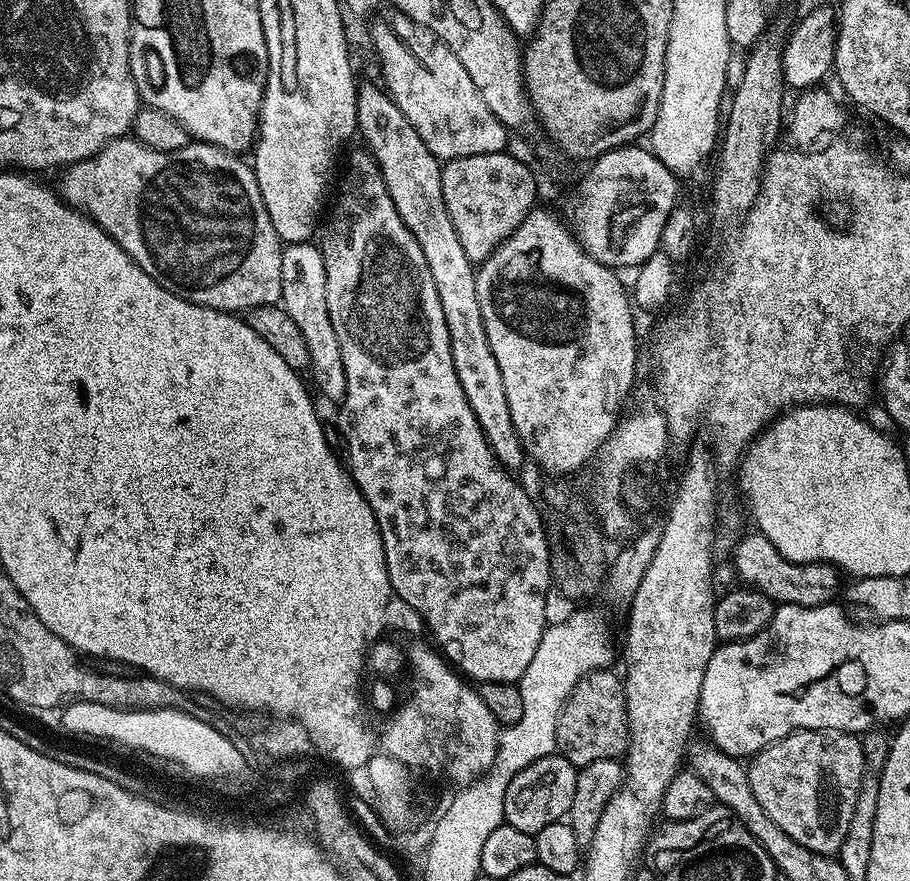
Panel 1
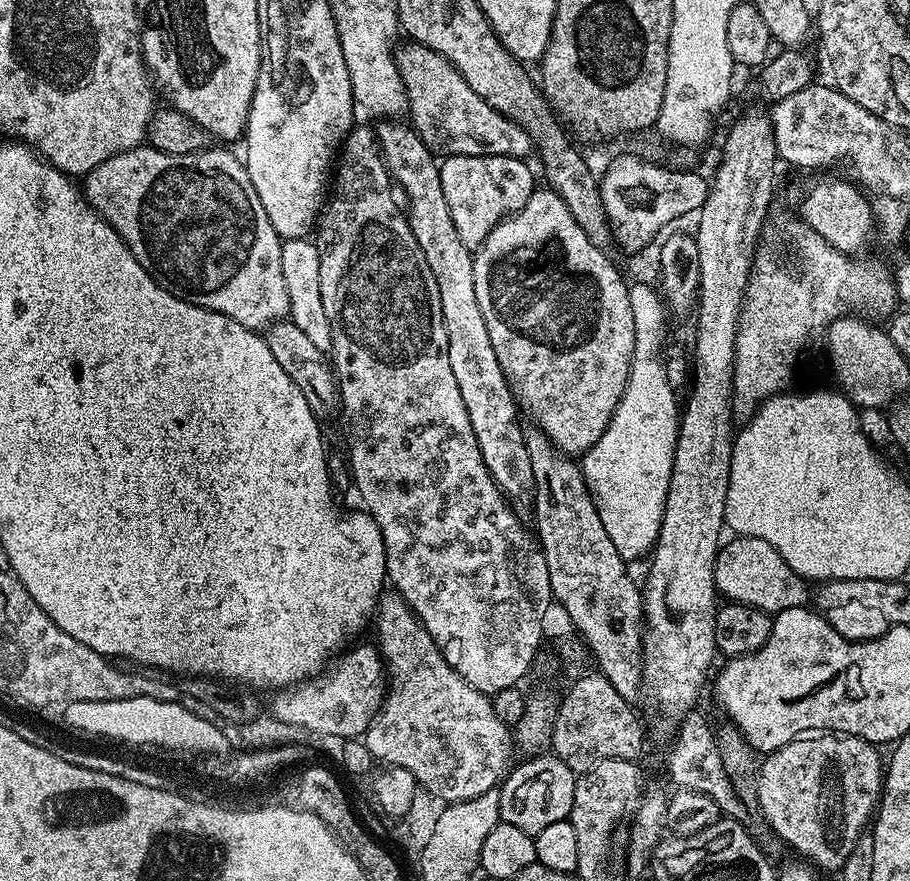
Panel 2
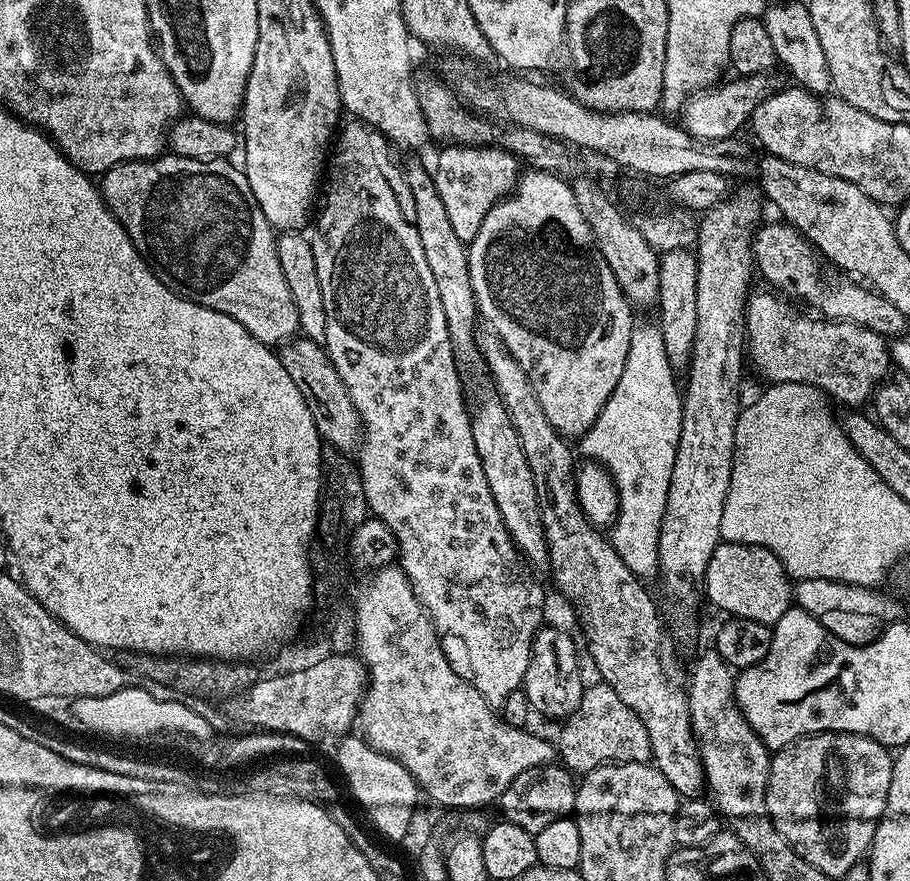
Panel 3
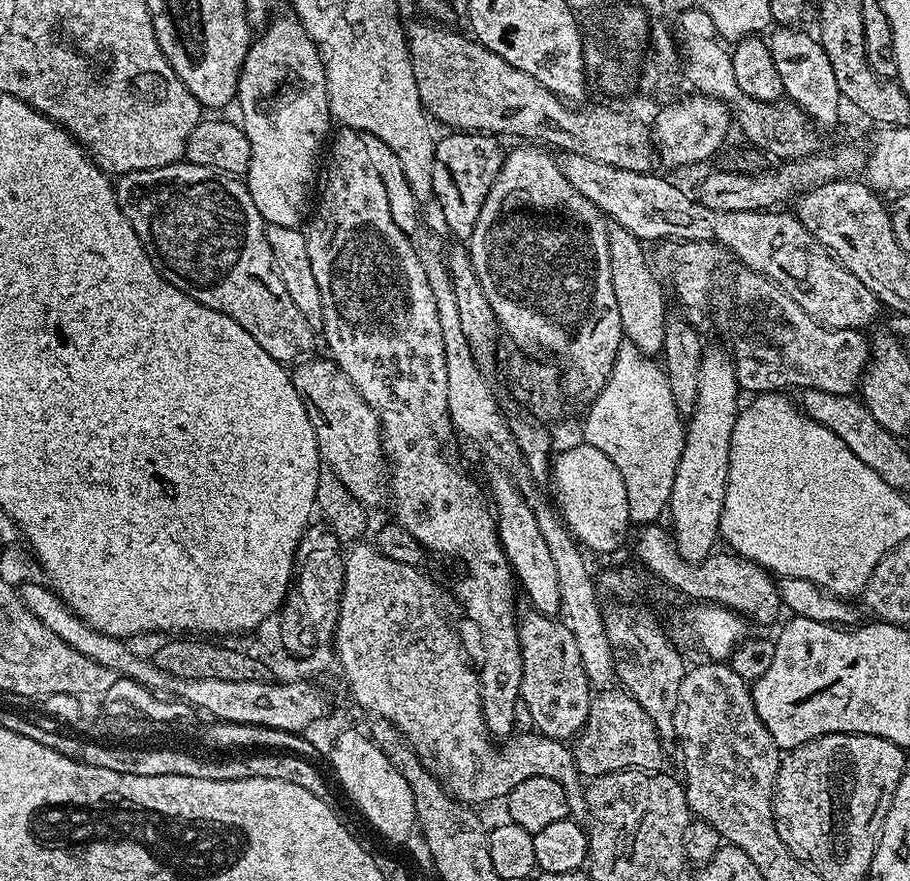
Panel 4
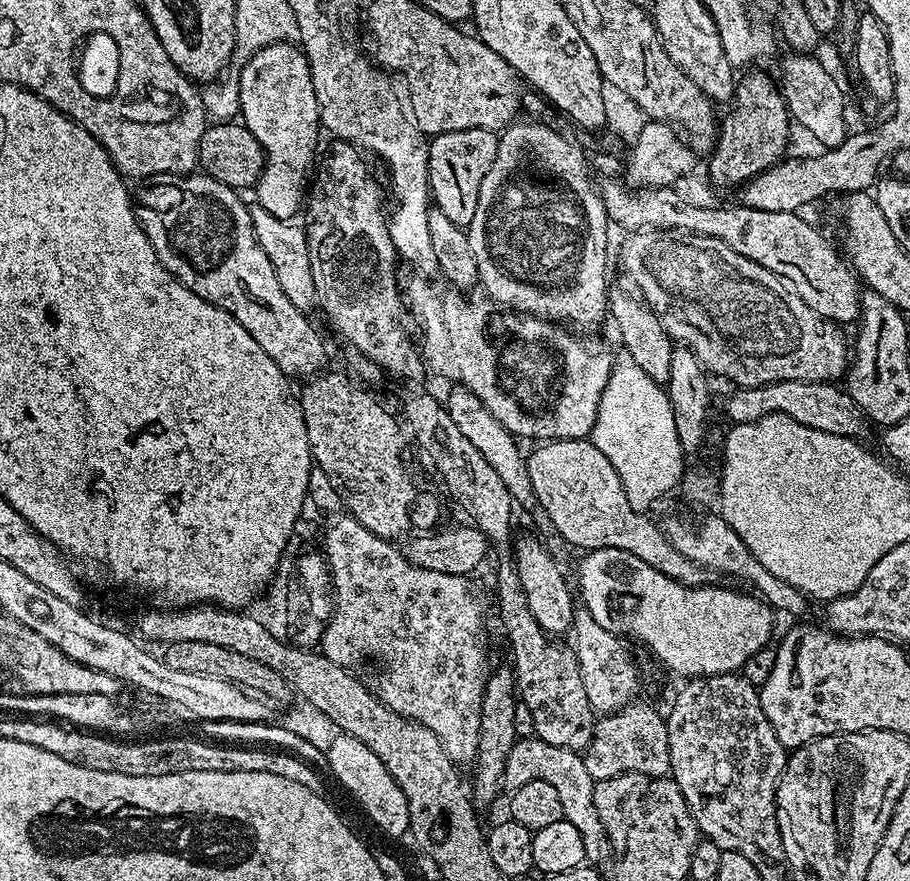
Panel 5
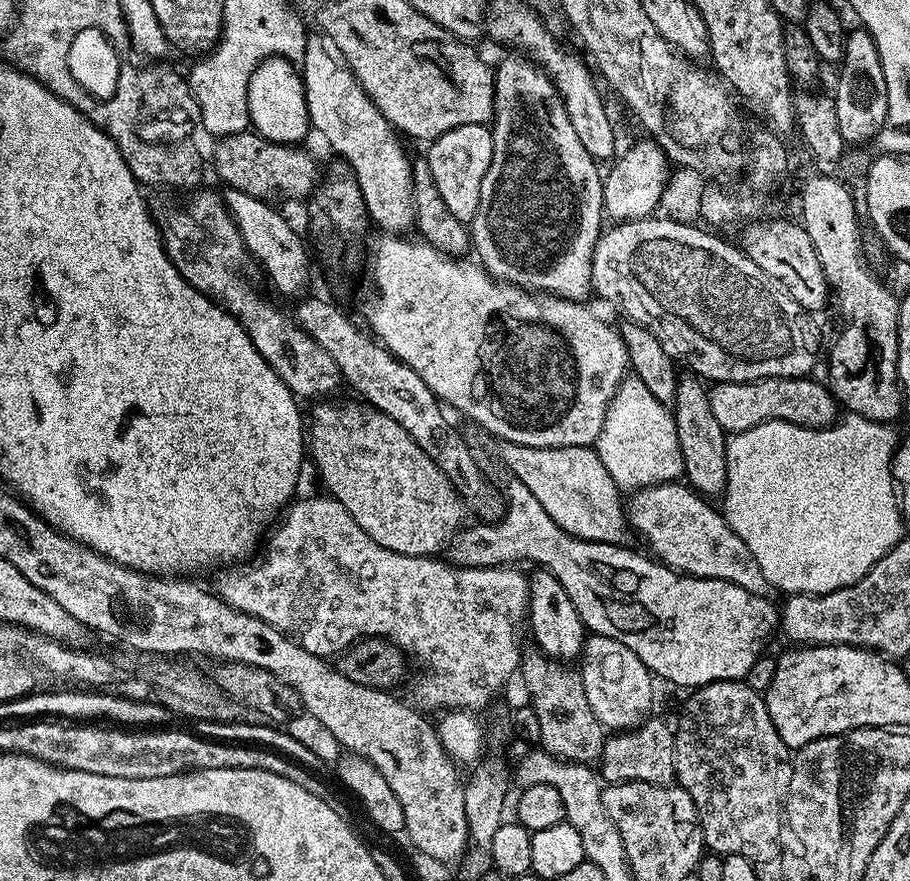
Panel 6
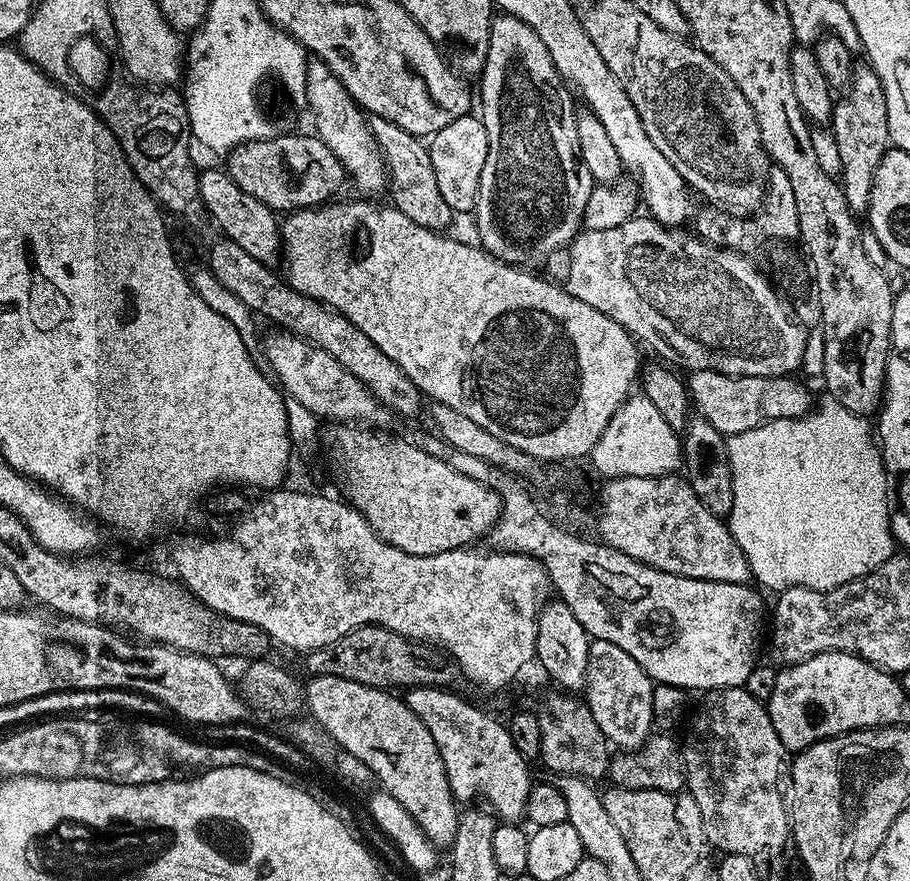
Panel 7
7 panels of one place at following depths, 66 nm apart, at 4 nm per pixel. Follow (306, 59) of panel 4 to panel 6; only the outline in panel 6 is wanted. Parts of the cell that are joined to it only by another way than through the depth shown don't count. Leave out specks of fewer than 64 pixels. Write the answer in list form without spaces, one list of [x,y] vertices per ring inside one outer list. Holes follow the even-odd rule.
[[[285,56],[266,58],[250,74],[248,87],[248,119],[259,136],[279,144],[299,145],[310,132],[308,106],[304,97],[304,77],[297,65]]]

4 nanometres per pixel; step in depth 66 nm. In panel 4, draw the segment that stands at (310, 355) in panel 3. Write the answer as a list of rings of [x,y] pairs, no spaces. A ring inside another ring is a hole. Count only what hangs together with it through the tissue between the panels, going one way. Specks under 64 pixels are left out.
[[[312,358],[301,359],[291,369],[290,375],[294,382],[294,390],[298,390],[302,402],[306,406],[310,426],[314,426],[314,438],[318,442],[321,461],[327,467],[332,468],[334,474],[338,474],[342,486],[346,486],[346,490],[350,490],[350,494],[354,494],[354,498],[360,504],[371,506],[371,504],[380,504],[383,500],[385,503],[390,488],[386,483],[386,457],[382,447],[378,414],[374,410],[370,410],[366,398],[362,398],[362,394],[358,394],[354,382],[350,382],[350,378],[346,378],[344,371],[332,359],[308,359]]]

